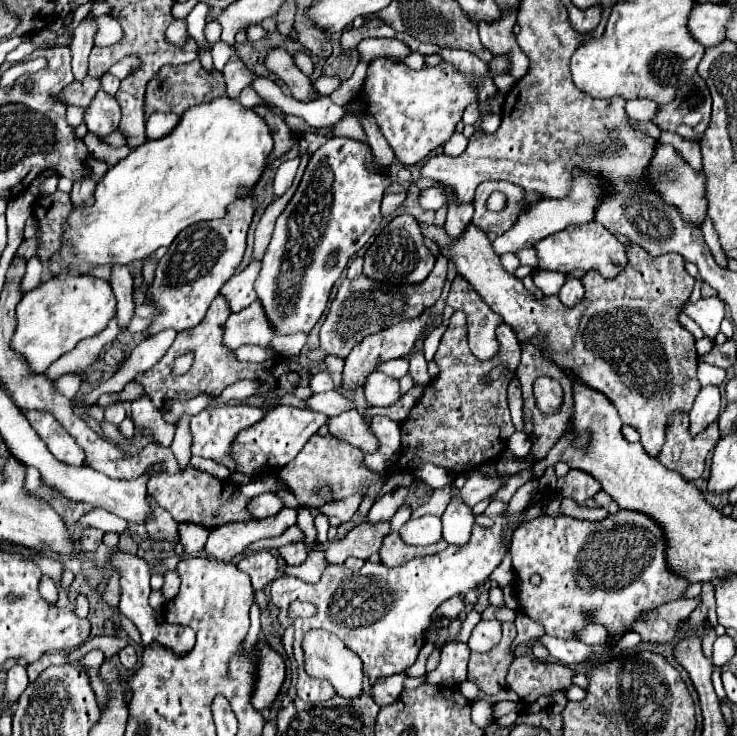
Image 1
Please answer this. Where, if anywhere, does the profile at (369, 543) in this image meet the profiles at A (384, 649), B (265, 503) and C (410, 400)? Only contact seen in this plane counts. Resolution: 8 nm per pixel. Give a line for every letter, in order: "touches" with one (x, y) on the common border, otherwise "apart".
A: touches (334, 564)
B: apart
C: apart

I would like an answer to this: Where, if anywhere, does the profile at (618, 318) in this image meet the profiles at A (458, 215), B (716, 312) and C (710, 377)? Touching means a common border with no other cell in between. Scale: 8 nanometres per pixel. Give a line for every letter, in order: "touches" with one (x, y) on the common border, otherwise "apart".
A: touches (462, 235)
B: touches (682, 305)
C: touches (697, 374)

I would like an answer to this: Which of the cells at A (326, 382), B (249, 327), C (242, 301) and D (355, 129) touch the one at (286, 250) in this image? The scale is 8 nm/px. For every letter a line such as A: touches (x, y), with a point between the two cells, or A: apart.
A: apart
B: touches (266, 317)
C: touches (254, 282)
D: touches (348, 138)

